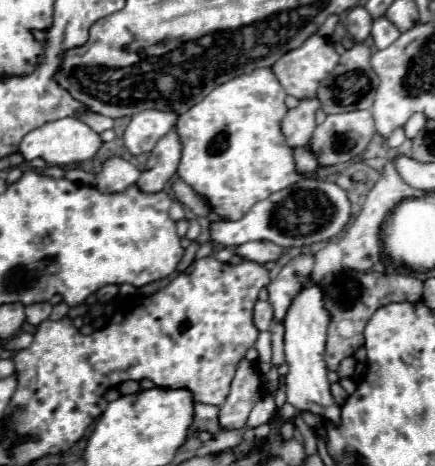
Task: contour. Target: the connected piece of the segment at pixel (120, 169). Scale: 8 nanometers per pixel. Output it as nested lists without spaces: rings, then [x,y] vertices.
[[[109,158],[95,176],[95,188],[101,192],[125,192],[139,180],[141,170],[123,158]]]

